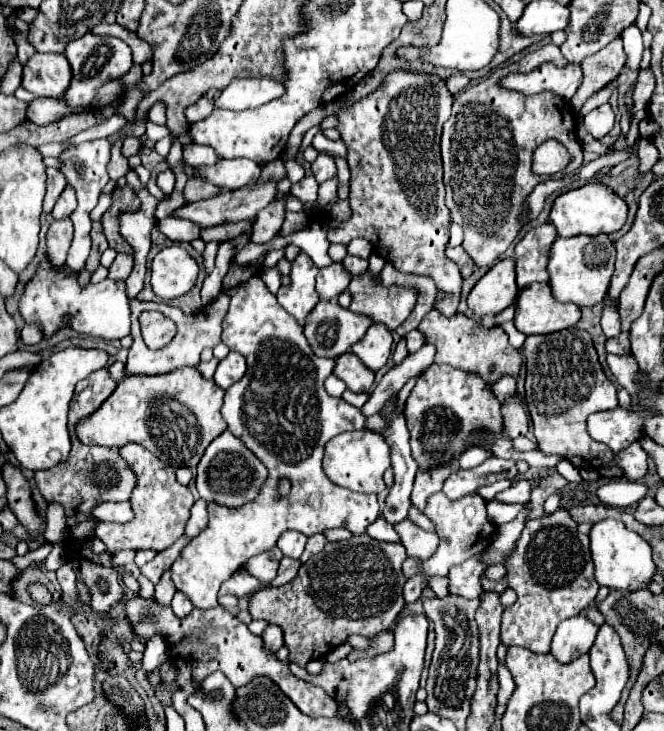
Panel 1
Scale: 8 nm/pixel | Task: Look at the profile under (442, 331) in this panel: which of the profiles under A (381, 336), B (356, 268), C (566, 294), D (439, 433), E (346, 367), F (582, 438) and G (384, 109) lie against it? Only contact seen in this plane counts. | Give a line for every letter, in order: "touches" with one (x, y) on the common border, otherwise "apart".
A: apart
B: apart
C: apart
D: touches (465, 370)
E: apart
F: touches (523, 356)
G: touches (443, 315)

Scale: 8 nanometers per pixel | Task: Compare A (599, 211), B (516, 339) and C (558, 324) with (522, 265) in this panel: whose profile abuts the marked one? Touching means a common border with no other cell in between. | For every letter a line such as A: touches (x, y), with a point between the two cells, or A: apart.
A: touches (554, 228)
B: apart
C: touches (533, 283)

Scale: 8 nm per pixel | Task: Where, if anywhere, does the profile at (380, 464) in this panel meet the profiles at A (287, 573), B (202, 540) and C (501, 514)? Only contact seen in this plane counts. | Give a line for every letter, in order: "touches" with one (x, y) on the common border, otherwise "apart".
A: apart
B: touches (326, 473)
C: apart

